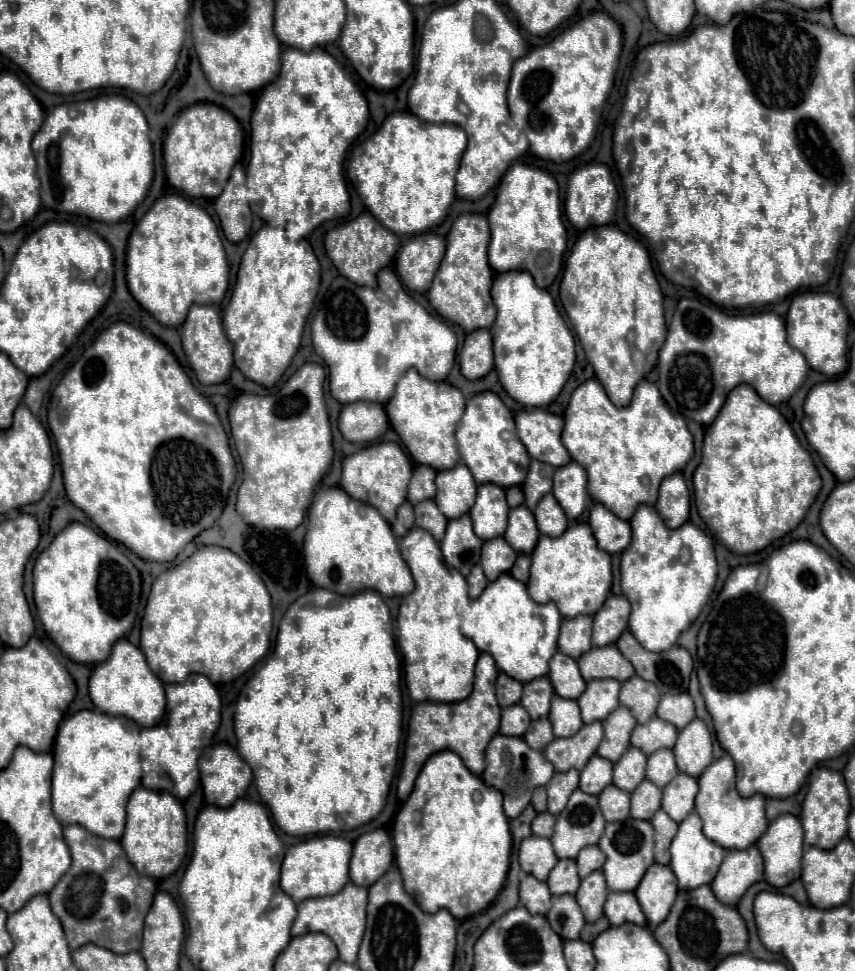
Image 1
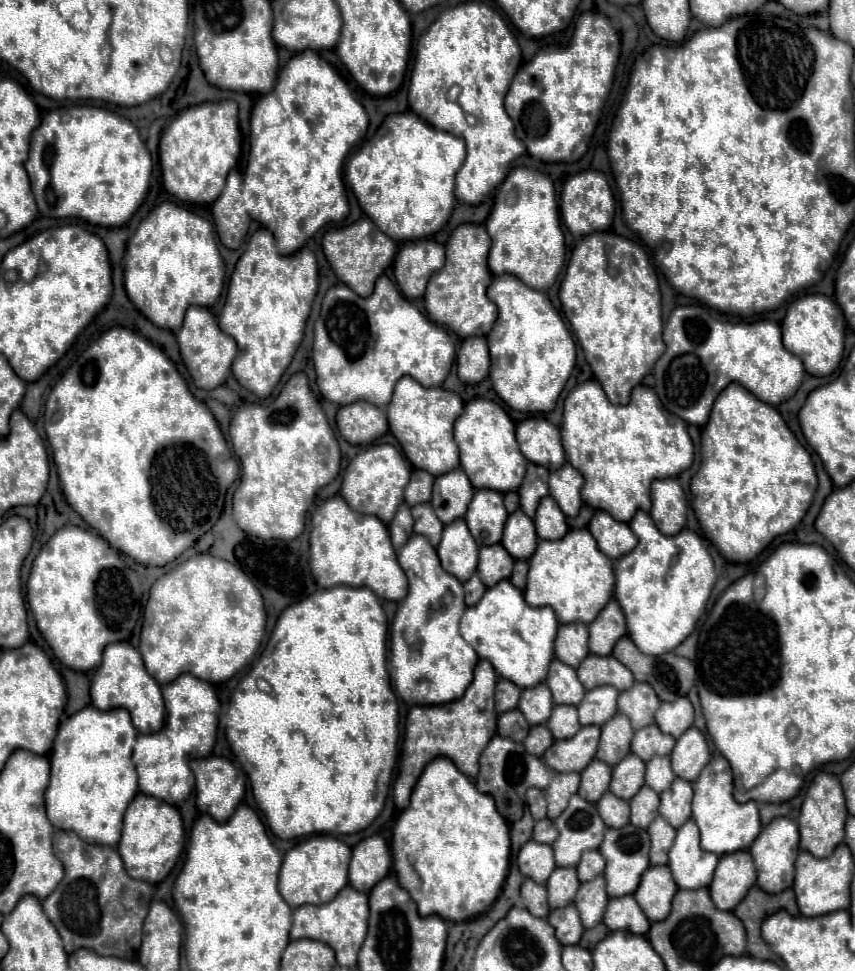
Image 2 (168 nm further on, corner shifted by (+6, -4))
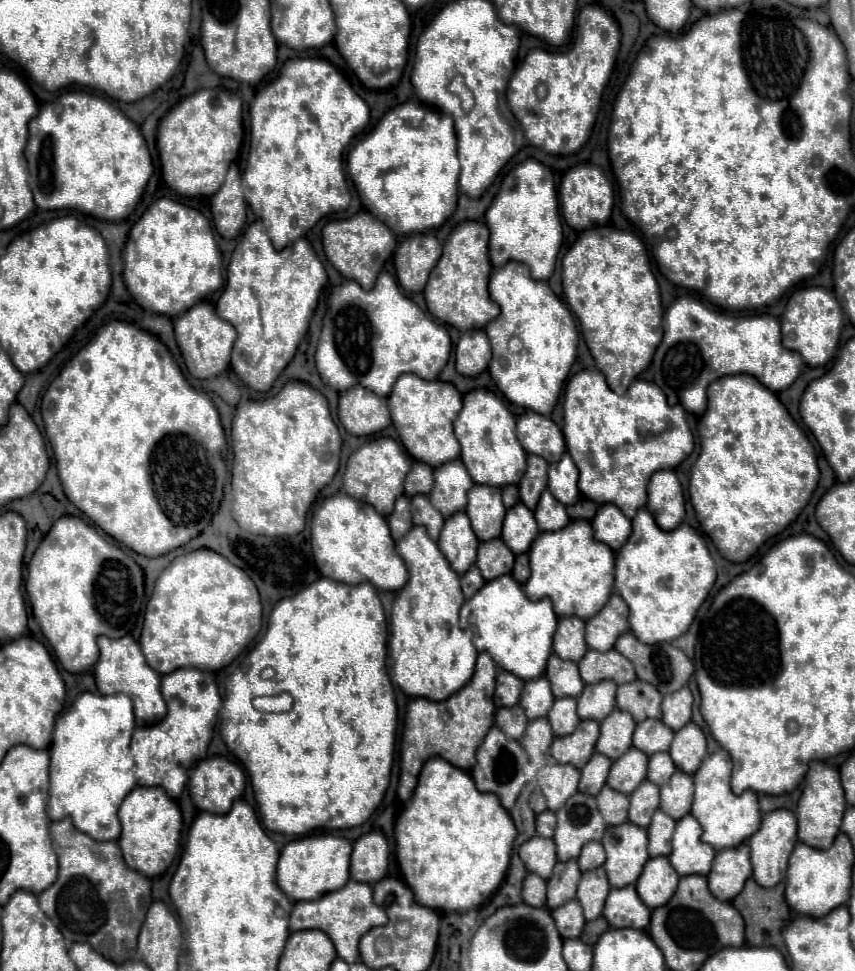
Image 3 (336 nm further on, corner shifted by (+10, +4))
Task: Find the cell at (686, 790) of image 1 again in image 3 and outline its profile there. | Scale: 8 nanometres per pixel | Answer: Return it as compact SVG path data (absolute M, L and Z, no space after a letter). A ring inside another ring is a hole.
M676 771L666 785L660 787L660 809L672 819L680 819L690 813L692 807L692 777L688 773Z

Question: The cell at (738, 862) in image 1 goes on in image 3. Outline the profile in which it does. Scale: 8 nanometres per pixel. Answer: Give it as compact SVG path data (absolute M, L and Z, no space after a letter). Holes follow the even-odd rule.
M746 843L734 849L718 851L714 865L708 873L708 885L718 901L732 901L752 875L750 849Z

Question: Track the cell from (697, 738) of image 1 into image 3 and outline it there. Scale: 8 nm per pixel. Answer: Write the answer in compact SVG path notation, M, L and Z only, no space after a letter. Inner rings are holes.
M688 723L678 729L668 753L680 771L692 775L706 757L706 737L702 729L696 723Z

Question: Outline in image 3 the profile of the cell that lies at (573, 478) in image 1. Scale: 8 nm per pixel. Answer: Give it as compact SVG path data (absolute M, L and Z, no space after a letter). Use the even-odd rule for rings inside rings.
M564 453L560 461L550 463L548 489L550 493L554 493L558 501L562 501L562 505L572 505L578 501L580 491L576 483L578 483L578 469L568 453Z

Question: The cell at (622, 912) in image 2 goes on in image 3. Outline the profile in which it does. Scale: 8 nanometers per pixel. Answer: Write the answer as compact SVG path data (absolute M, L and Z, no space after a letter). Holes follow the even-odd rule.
M634 885L622 889L610 889L610 897L606 899L604 917L612 927L632 927L646 929L650 923L650 909L642 905Z

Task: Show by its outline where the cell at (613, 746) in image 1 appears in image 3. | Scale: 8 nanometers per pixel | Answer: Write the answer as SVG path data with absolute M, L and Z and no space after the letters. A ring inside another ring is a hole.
M614 709L602 723L600 723L600 737L596 743L596 751L610 757L612 761L624 755L632 747L632 733L634 733L634 719L630 713Z

